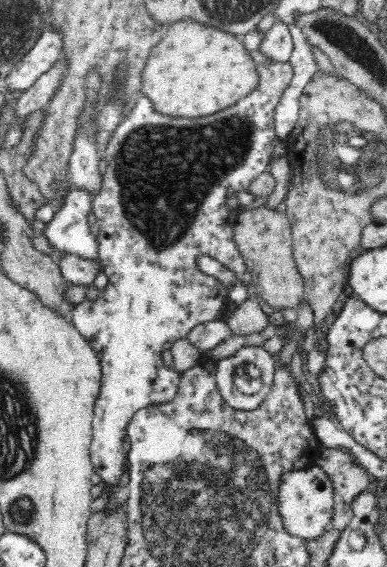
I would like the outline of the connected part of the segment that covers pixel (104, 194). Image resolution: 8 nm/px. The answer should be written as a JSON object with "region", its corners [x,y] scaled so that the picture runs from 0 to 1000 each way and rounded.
{"region":[[[703,109],[667,113],[659,120],[664,129],[661,153],[654,155],[651,160],[643,160],[636,171],[625,171],[615,182],[605,182],[599,189],[589,189],[589,192],[579,192],[579,196],[568,196],[568,199],[558,199],[558,203],[543,203],[543,206],[450,210],[447,206],[429,206],[429,203],[403,203],[403,196],[393,196],[395,189],[390,182],[382,182],[382,175],[370,168],[357,169],[339,185],[339,190],[328,194],[318,212],[302,220],[276,256],[271,268],[276,293],[264,302],[258,337],[253,337],[253,344],[245,344],[240,349],[240,374],[256,393],[251,423],[253,446],[261,457],[258,462],[282,490],[269,510],[258,513],[248,527],[238,527],[238,531],[233,531],[233,527],[220,527],[212,534],[186,540],[178,554],[196,578],[207,582],[207,587],[225,593],[243,607],[248,617],[256,619],[258,642],[264,642],[264,665],[258,672],[261,690],[245,713],[238,774],[230,785],[230,795],[243,834],[269,848],[269,855],[264,855],[264,859],[269,859],[266,866],[284,869],[284,873],[279,873],[284,880],[279,880],[279,887],[274,887],[269,898],[279,907],[297,907],[300,901],[310,899],[310,894],[320,896],[328,889],[326,873],[320,873],[320,859],[310,859],[310,848],[315,848],[315,838],[326,834],[326,824],[331,824],[331,797],[328,790],[320,787],[331,781],[331,753],[346,732],[362,721],[382,718],[382,714],[434,711],[437,705],[450,704],[460,690],[457,683],[465,658],[455,658],[424,642],[419,635],[424,605],[481,596],[486,586],[514,570],[568,563],[568,557],[558,556],[558,552],[563,552],[574,534],[589,531],[587,513],[576,499],[545,485],[522,481],[504,466],[506,451],[512,448],[537,448],[568,459],[568,464],[594,471],[594,476],[610,480],[610,487],[625,494],[630,504],[641,506],[641,503],[649,503],[651,483],[641,469],[636,469],[636,462],[630,460],[625,446],[620,446],[618,436],[610,434],[605,413],[599,411],[599,399],[612,390],[612,379],[594,376],[594,372],[584,369],[581,353],[589,351],[594,344],[605,347],[615,339],[638,339],[646,321],[664,309],[693,302],[698,296],[708,249],[721,245],[711,238],[711,189],[718,185],[726,160],[752,141],[752,132],[757,129],[749,111]]]}

